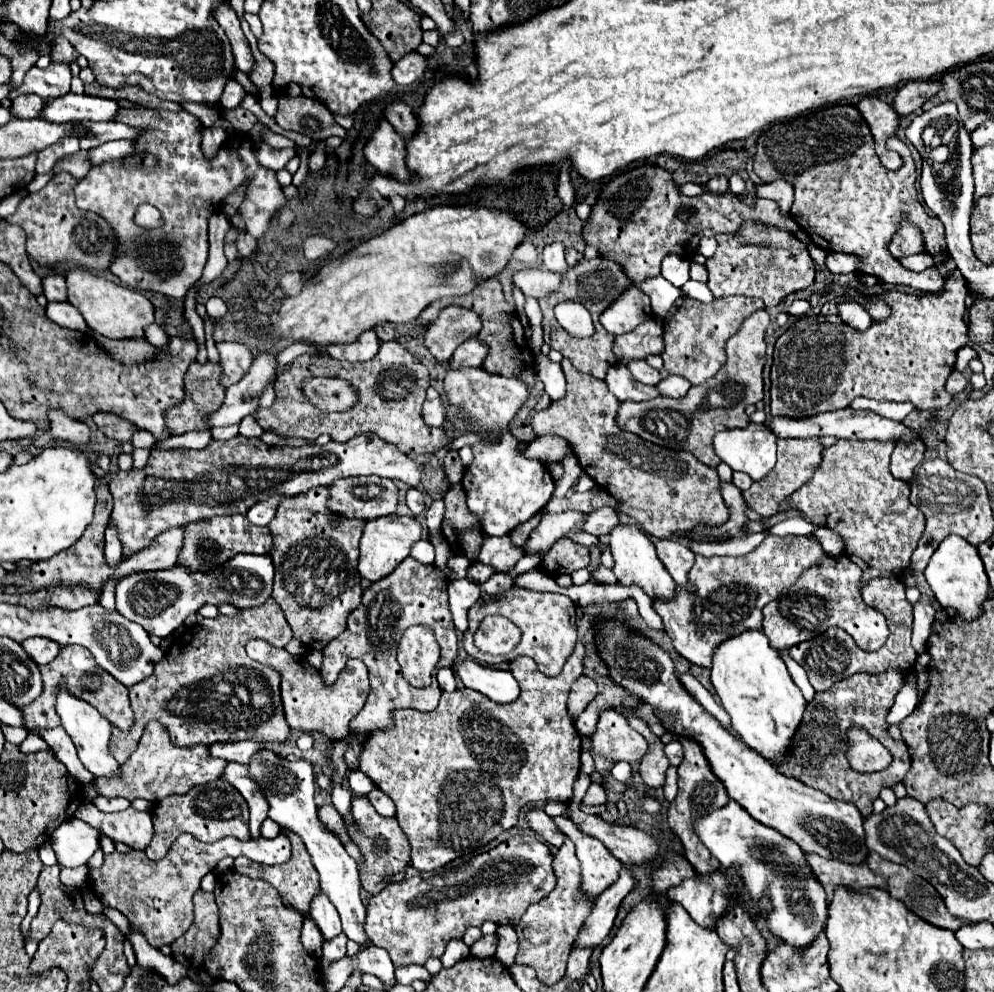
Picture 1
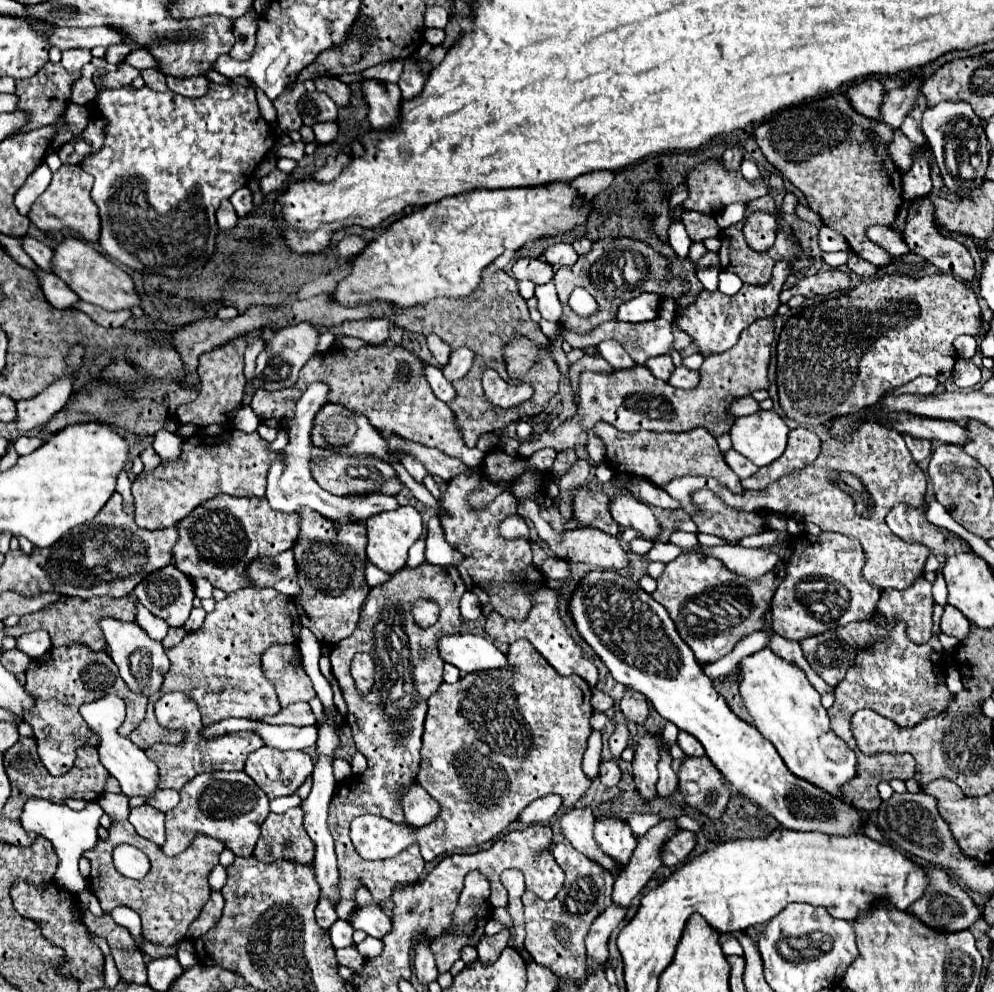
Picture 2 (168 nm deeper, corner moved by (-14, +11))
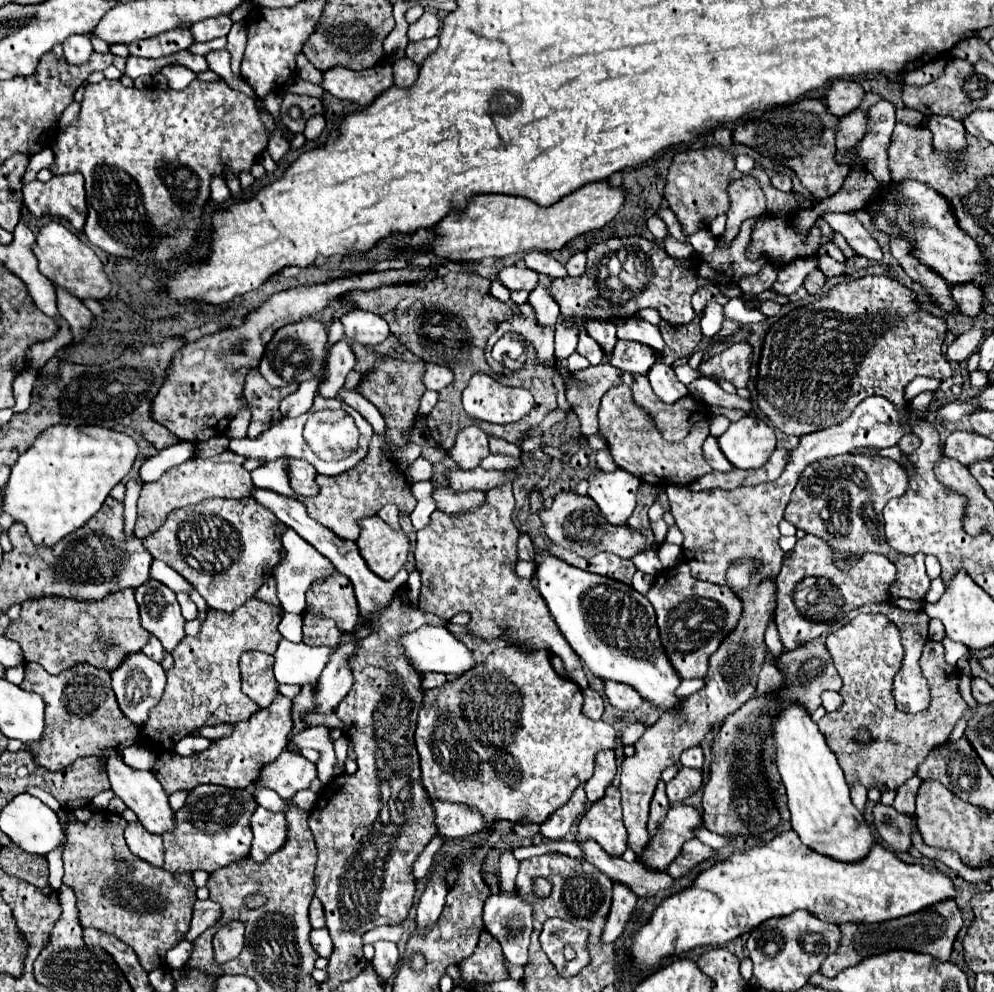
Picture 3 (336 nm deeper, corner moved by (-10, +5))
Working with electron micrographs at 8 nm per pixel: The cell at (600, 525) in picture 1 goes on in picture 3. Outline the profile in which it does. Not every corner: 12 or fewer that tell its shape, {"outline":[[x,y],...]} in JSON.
{"outline":[[560,492],[540,512],[552,544],[630,560],[646,536],[608,524],[590,496]]}

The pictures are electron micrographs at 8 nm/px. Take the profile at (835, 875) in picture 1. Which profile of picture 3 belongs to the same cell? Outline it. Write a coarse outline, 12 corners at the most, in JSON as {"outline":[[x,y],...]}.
{"outline":[[790,830],[714,864],[634,936],[646,974],[798,908],[872,924],[954,898],[880,844],[834,862]]}

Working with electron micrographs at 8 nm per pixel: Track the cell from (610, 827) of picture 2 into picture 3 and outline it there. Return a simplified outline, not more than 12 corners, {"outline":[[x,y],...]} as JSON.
{"outline":[[608,786],[578,822],[576,842],[590,838],[622,856],[626,828],[620,790]]}

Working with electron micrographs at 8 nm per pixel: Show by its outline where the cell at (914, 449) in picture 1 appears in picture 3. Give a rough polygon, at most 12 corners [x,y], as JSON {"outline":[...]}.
{"outline":[[904,434],[898,442],[904,454],[914,452],[920,446],[916,434]]}

